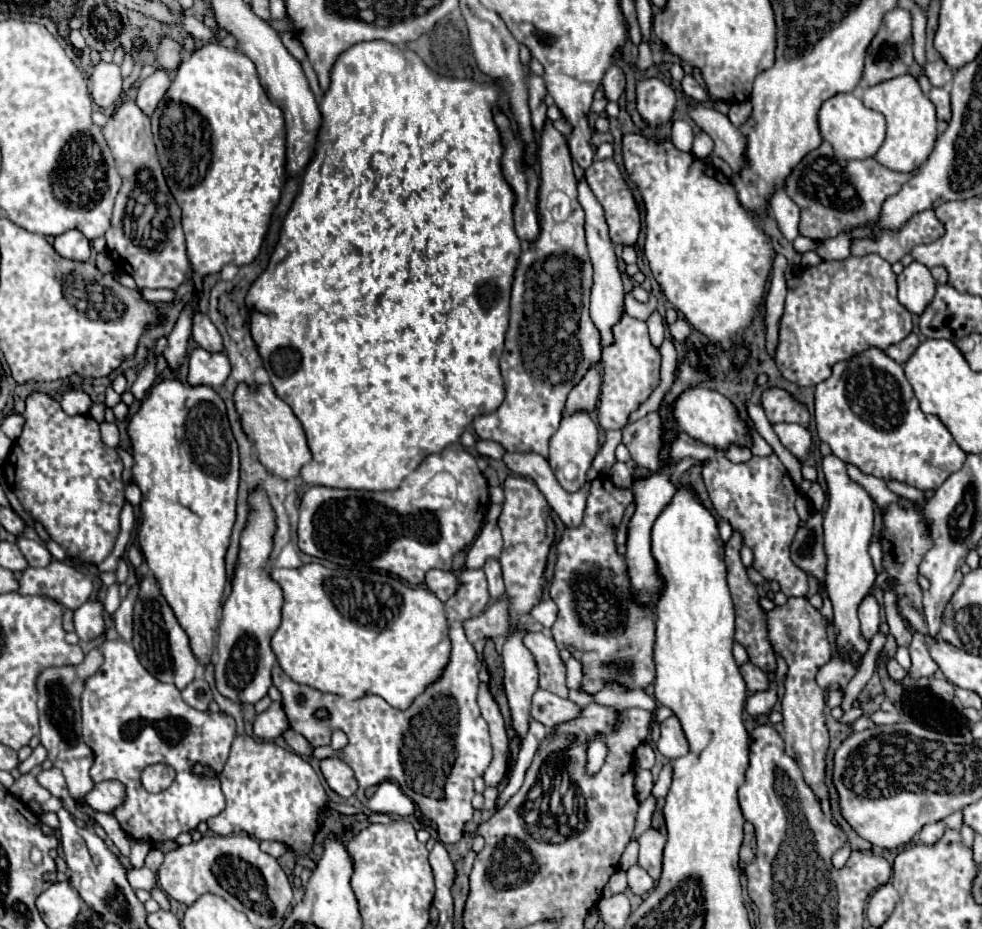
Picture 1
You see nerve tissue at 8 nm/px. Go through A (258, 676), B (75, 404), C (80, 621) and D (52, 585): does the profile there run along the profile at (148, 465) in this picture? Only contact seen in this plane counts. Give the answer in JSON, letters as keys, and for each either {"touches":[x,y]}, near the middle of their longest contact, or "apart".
{"A":{"touches":[216,629]},"B":"apart","C":"apart","D":"apart"}

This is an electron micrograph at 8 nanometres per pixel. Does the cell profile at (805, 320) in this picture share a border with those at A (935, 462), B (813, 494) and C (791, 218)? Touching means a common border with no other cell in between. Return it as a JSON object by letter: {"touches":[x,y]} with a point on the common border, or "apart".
{"A":{"touches":[847,359]},"B":"apart","C":"apart"}

